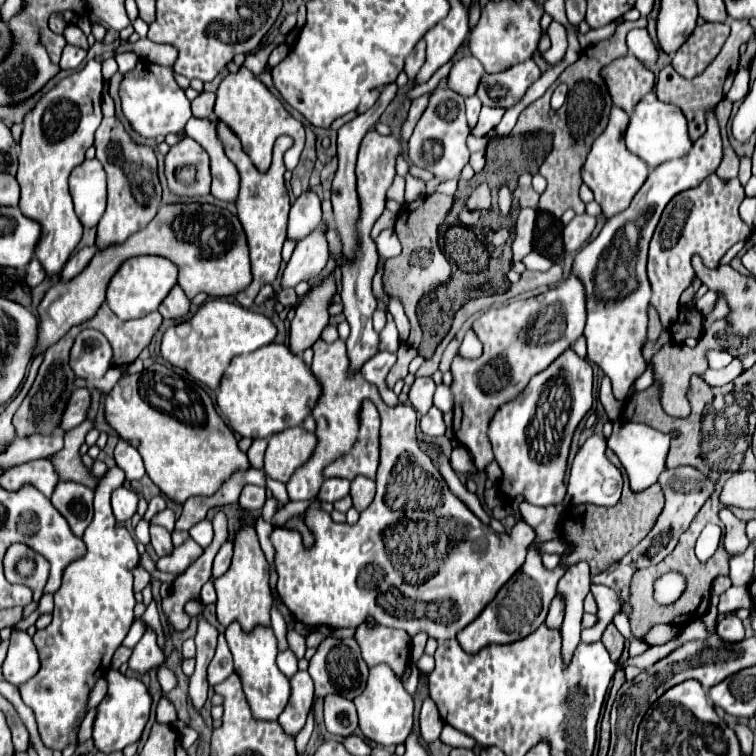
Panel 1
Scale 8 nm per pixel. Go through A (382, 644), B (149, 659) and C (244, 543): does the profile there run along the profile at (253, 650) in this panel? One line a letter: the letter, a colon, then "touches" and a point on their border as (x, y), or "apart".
A: apart
B: apart
C: touches (242, 628)

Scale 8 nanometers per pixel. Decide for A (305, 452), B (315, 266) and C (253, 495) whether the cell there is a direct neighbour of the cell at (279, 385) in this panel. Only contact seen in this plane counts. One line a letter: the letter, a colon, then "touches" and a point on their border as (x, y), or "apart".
A: touches (285, 428)
B: apart
C: apart

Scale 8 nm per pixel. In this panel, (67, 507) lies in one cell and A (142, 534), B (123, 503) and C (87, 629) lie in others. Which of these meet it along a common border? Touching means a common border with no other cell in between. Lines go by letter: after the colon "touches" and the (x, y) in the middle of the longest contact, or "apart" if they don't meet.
A: apart
B: apart
C: touches (92, 514)

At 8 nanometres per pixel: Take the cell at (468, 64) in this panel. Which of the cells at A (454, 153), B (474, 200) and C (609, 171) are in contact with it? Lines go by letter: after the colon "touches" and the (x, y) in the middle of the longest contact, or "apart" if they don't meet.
A: touches (456, 92)
B: apart
C: apart

